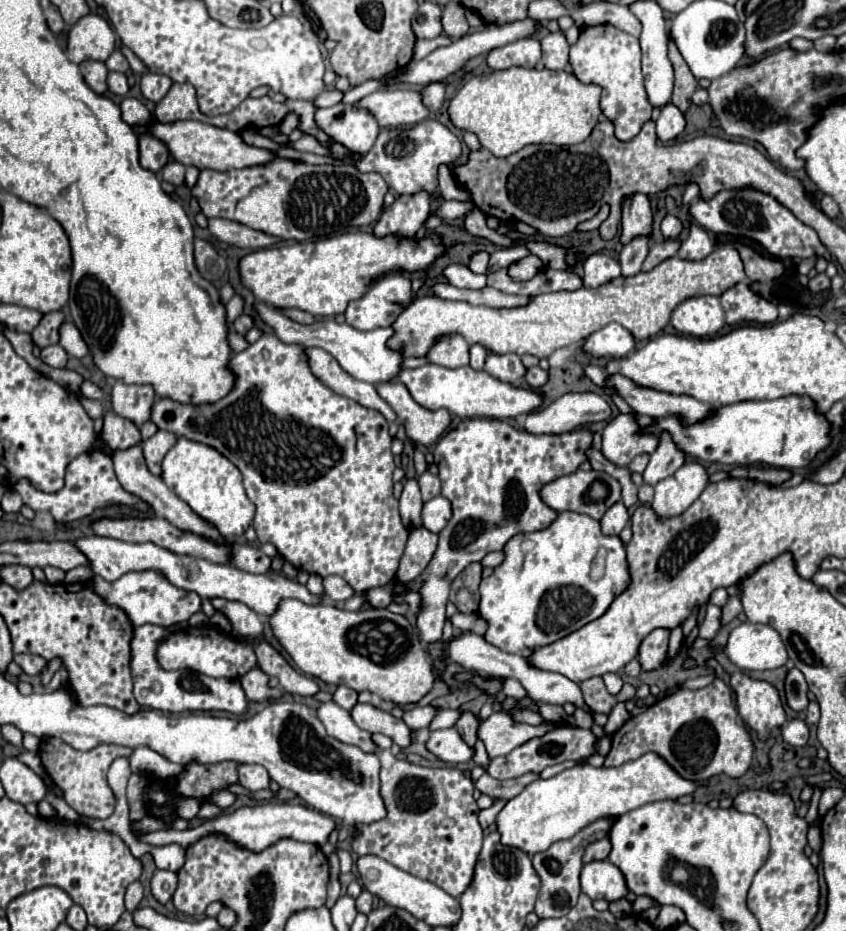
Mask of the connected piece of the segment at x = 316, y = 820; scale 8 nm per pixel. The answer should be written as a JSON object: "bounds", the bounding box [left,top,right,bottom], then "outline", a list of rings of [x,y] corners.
{"bounds":[138,803,336,851],"outline":[[[264,803],[264,805],[256,805],[256,807],[242,807],[232,815],[218,817],[214,821],[206,821],[196,829],[154,831],[154,833],[144,833],[138,839],[148,843],[148,845],[178,843],[182,847],[190,847],[192,843],[196,843],[196,839],[202,839],[204,835],[224,833],[234,843],[240,843],[240,847],[248,847],[250,851],[262,851],[264,847],[270,847],[272,843],[276,843],[278,839],[284,839],[284,837],[322,847],[322,845],[326,845],[326,841],[334,829],[336,829],[336,821],[332,817],[316,811],[316,809],[310,809],[310,807],[304,807],[298,803]]]}

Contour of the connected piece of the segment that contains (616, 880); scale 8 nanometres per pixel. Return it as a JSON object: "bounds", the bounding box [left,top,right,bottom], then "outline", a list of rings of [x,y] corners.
{"bounds":[580,859,628,901],"outline":[[[608,859],[584,865],[580,881],[582,881],[582,891],[590,899],[616,901],[628,895],[628,885],[622,871]]]}

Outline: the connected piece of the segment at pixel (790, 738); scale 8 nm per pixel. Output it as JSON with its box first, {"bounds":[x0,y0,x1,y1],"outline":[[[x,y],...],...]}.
{"bounds":[782,719,808,747],"outline":[[[792,719],[782,727],[782,737],[786,743],[794,745],[794,747],[802,747],[808,743],[808,725],[802,719]]]}

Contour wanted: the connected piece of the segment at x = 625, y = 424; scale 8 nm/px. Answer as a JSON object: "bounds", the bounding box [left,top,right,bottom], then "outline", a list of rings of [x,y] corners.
{"bounds":[602,415,659,467],"outline":[[[634,415],[614,417],[602,431],[602,455],[616,467],[628,467],[640,453],[654,453],[659,444],[655,435],[636,435],[640,431]]]}

